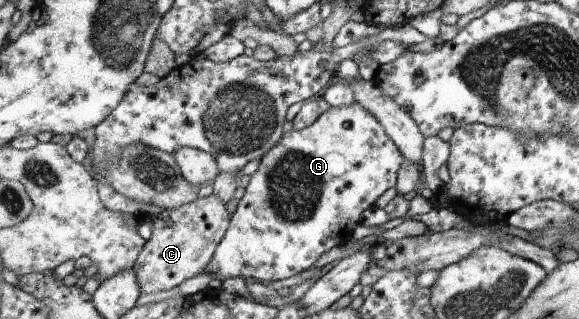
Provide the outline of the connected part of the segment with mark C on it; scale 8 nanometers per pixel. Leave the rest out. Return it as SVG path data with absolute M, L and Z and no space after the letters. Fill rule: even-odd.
M211 194L153 218L151 238L134 264L142 293L157 294L177 288L207 268L230 227L232 216L225 205L219 196Z

